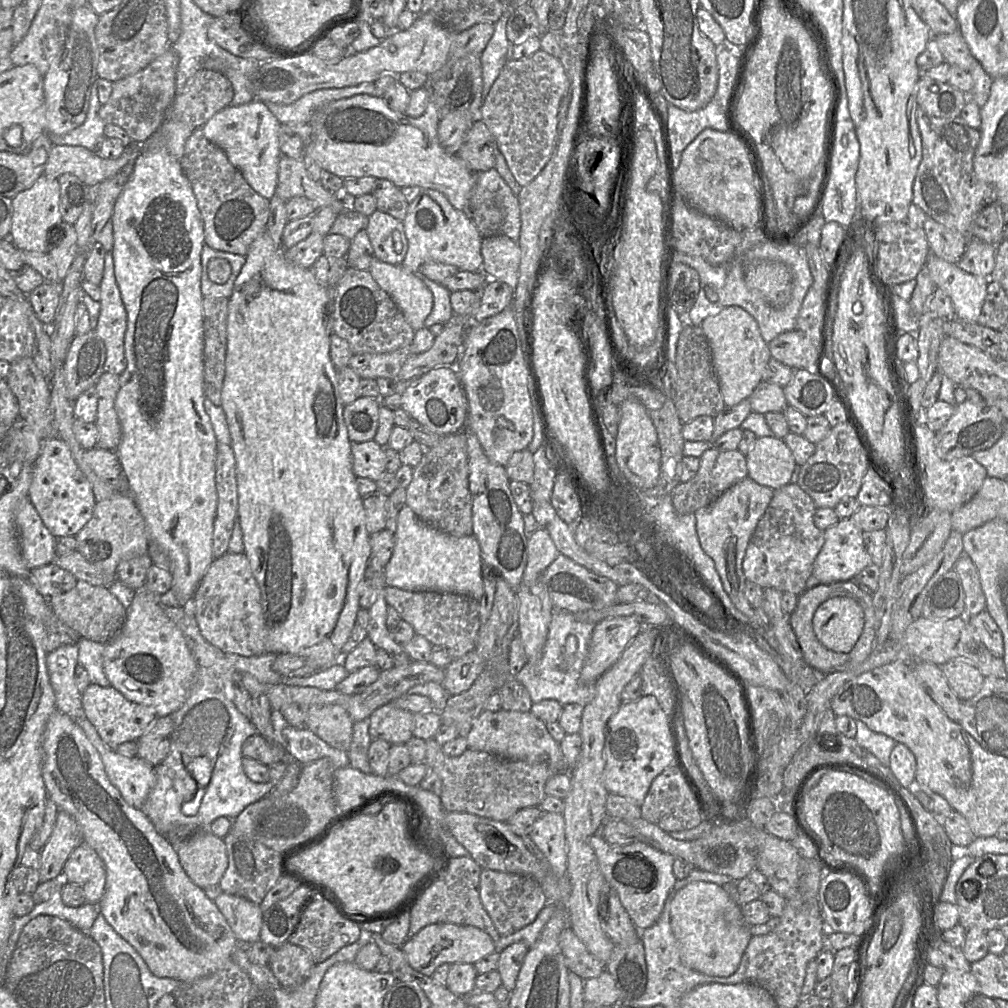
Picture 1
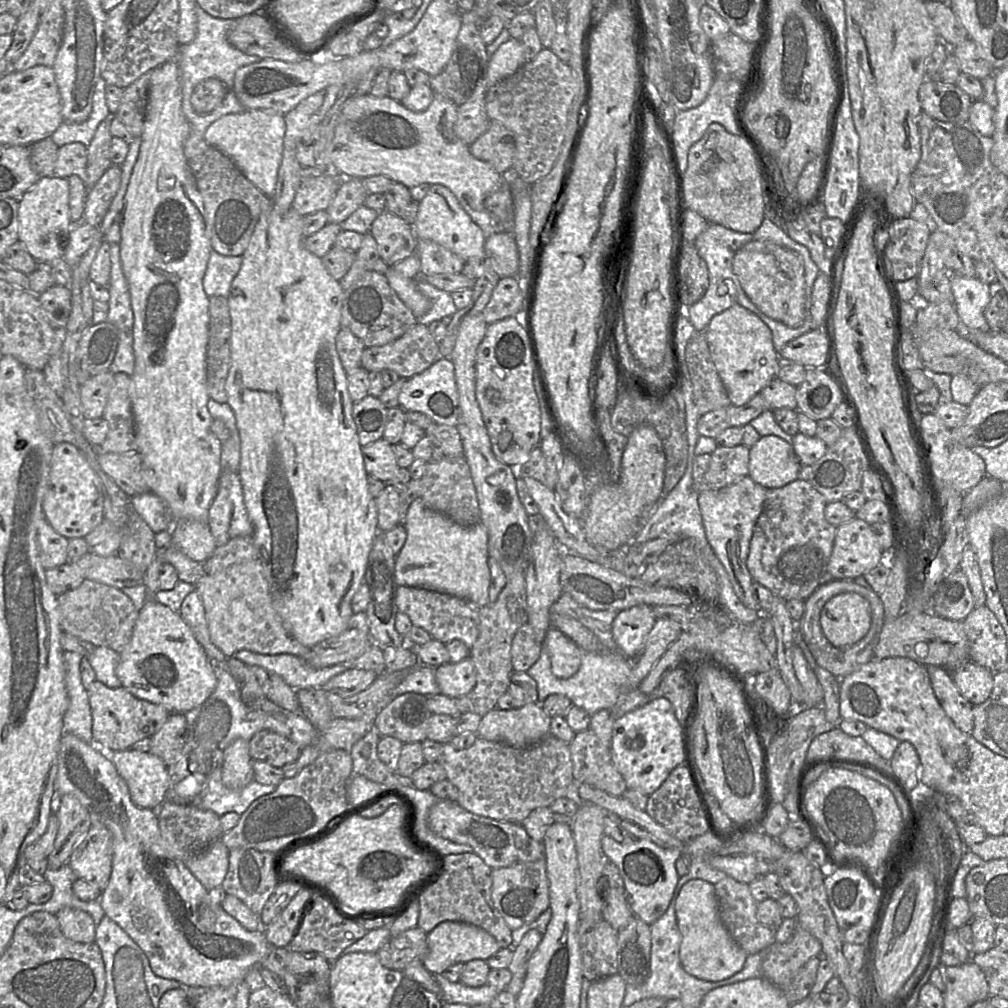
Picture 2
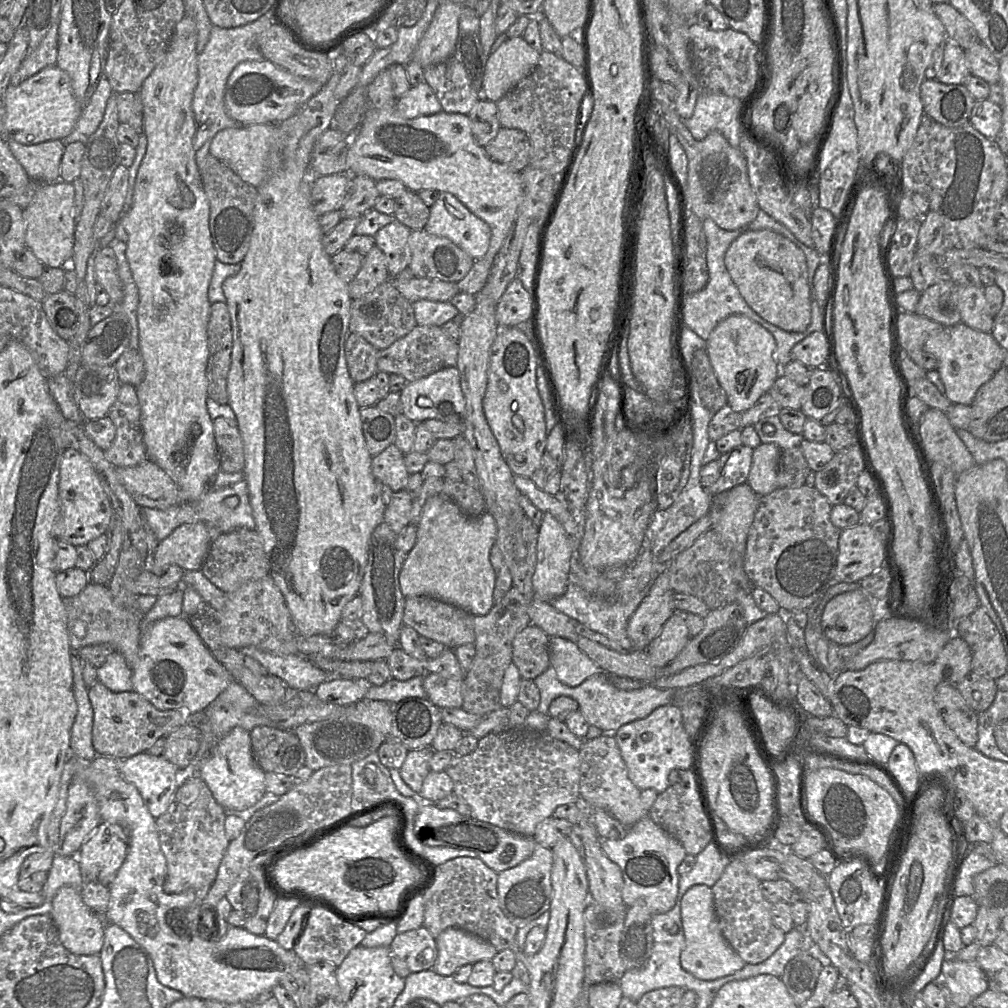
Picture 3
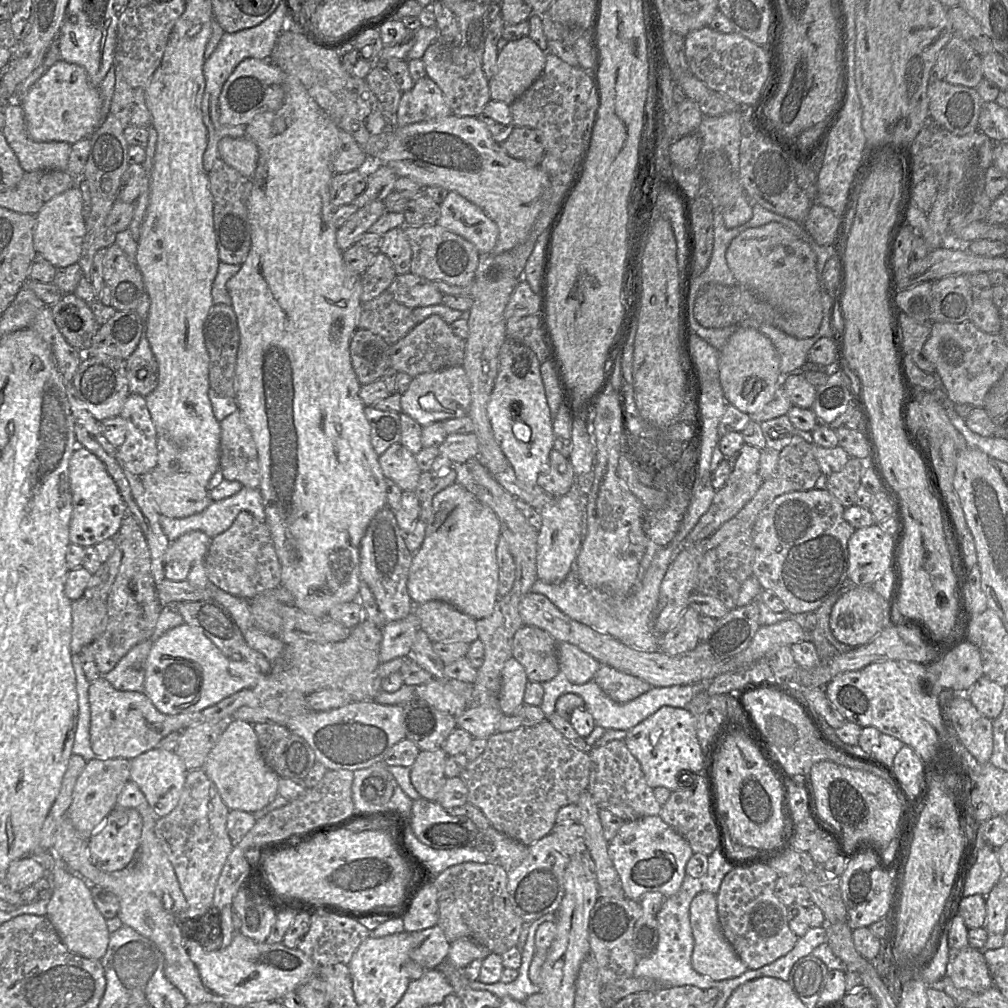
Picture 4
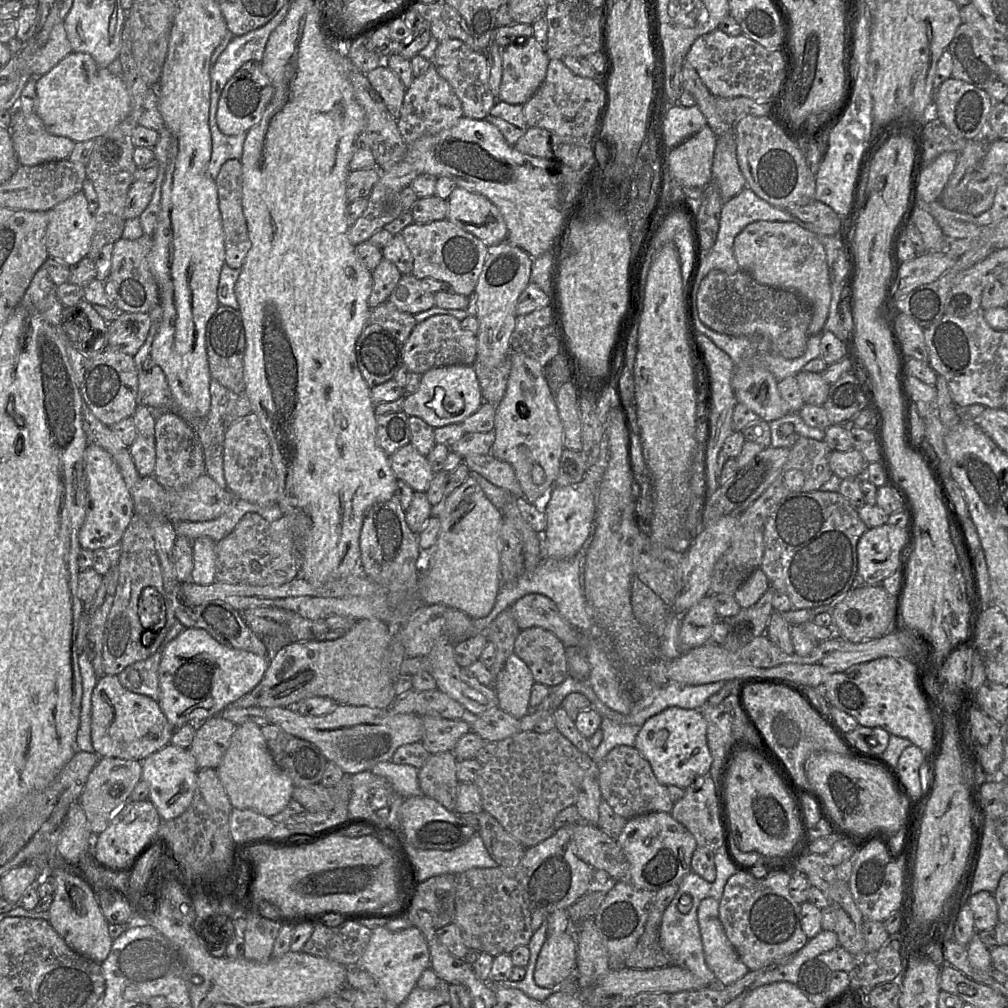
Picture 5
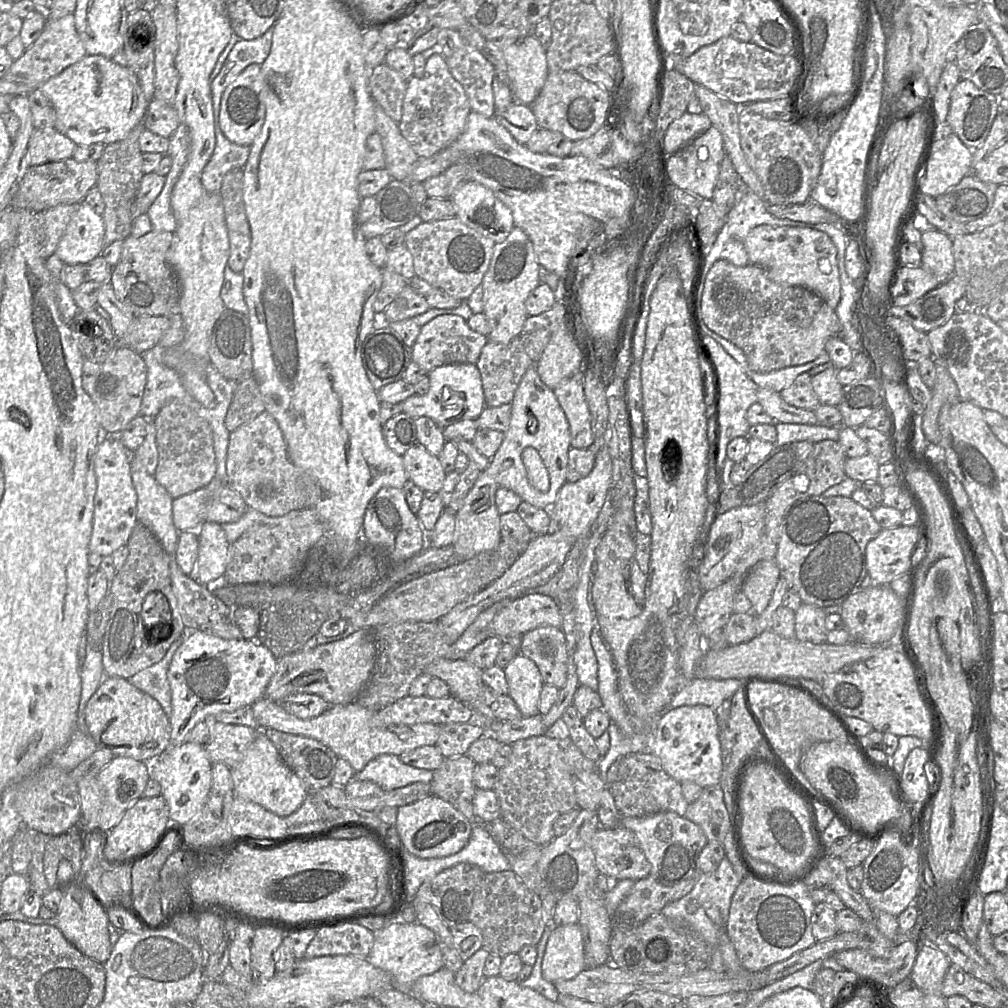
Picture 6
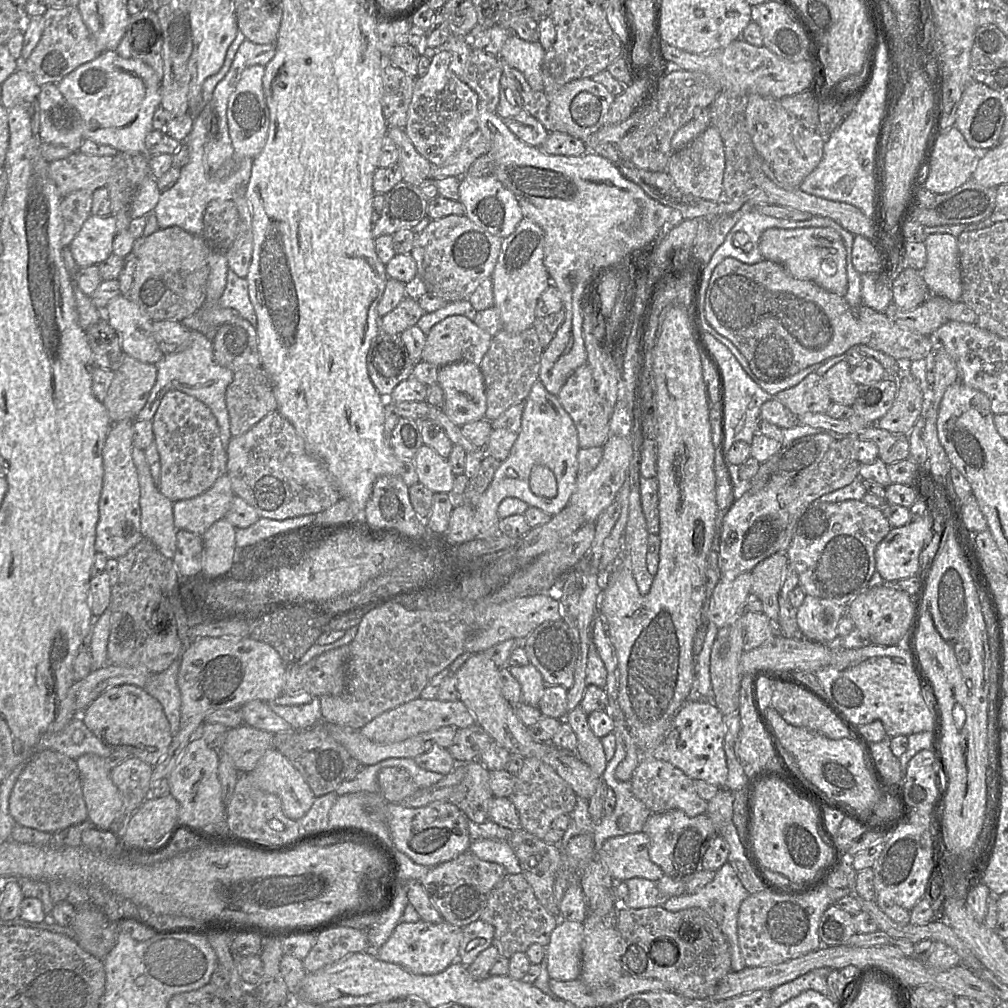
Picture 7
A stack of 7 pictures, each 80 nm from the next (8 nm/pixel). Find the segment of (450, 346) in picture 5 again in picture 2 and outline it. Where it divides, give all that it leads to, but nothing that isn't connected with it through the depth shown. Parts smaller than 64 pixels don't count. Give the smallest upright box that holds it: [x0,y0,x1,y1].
[361,323,441,379]

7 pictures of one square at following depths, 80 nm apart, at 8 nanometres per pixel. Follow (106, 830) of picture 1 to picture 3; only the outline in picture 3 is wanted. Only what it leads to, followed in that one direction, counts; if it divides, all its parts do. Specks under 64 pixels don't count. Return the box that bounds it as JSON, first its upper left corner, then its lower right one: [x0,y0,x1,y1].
[75,758,303,1004]

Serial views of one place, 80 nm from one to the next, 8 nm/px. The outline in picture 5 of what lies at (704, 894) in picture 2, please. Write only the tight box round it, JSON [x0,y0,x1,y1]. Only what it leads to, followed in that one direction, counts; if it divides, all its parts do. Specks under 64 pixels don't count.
[697,898,749,986]

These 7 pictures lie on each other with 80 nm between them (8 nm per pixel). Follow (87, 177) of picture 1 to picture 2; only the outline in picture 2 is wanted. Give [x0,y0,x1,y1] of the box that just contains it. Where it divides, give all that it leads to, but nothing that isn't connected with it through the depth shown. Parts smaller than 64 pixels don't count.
[53,142,87,184]

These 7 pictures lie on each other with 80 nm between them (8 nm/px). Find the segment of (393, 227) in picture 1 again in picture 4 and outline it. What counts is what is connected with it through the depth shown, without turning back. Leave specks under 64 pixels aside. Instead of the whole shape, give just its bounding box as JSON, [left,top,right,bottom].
[379,227,412,275]

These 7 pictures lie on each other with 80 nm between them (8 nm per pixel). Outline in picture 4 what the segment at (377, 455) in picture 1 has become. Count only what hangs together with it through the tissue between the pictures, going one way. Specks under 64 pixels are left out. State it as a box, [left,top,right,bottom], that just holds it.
[379,443,422,491]

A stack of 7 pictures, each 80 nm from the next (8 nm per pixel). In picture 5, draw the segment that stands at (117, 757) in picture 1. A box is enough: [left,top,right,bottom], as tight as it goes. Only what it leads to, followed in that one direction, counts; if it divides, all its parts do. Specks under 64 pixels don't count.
[141,744,197,821]

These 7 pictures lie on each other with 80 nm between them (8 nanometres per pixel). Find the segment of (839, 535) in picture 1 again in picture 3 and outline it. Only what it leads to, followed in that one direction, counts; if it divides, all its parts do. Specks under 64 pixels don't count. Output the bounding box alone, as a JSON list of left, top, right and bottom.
[833,524,883,584]

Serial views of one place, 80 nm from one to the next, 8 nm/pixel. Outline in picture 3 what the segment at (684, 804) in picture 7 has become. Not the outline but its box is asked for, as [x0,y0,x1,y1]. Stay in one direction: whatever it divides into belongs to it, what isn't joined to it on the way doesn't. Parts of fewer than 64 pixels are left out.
[578,732,649,827]

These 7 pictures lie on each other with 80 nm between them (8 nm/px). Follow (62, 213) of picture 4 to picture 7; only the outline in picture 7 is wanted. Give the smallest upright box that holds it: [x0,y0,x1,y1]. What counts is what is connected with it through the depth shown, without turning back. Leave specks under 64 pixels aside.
[69,215,118,267]

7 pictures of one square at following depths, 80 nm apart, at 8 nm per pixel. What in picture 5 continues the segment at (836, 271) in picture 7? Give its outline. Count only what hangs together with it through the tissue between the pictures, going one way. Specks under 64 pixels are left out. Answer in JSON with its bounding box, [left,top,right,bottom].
[733,221,832,335]

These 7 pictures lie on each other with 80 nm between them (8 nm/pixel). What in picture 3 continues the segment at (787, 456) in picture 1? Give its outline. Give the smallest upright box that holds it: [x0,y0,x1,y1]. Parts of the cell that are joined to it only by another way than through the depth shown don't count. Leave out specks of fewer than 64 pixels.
[747,443,782,496]

